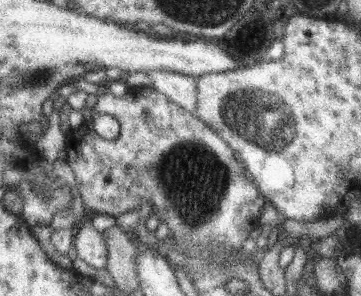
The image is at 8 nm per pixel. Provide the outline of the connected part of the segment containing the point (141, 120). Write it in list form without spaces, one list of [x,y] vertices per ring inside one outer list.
[[[141,86],[138,88],[129,88],[125,95],[121,97],[114,96],[112,93],[101,91],[97,95],[97,103],[94,105],[93,113],[104,113],[113,115],[120,125],[120,134],[117,139],[103,139],[99,137],[90,123],[84,123],[78,129],[67,129],[68,140],[66,143],[67,157],[66,161],[74,172],[77,181],[77,187],[82,195],[82,201],[85,208],[93,209],[95,213],[107,213],[112,216],[119,216],[127,211],[137,211],[138,206],[149,201],[152,205],[152,211],[156,213],[159,221],[167,223],[168,229],[173,233],[176,244],[190,249],[191,256],[194,256],[203,249],[223,251],[225,253],[242,252],[242,245],[246,239],[250,238],[250,233],[260,227],[259,218],[261,217],[263,205],[267,201],[266,197],[259,191],[252,178],[247,174],[244,163],[239,160],[237,154],[229,147],[226,141],[223,141],[219,134],[211,127],[208,127],[203,121],[200,121],[195,114],[179,107],[179,104],[173,103],[164,93],[157,91],[155,86]]]

